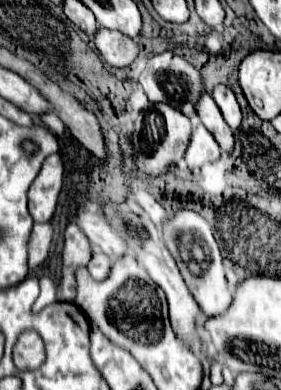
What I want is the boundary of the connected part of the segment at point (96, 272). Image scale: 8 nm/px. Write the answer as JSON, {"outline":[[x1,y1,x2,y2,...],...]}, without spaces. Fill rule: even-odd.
{"outline":[[94,252,94,254,92,254,92,260,90,260,90,264,88,264,88,272,90,272,90,276,92,276,94,280,104,280,104,278,108,278,108,274,110,274,110,266,112,266,112,260,110,260,106,254]]}

